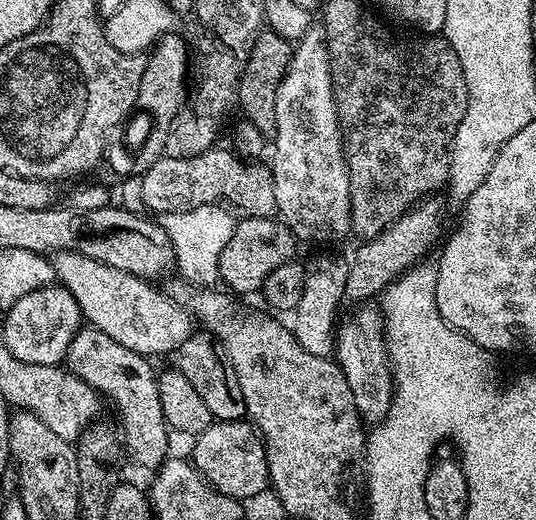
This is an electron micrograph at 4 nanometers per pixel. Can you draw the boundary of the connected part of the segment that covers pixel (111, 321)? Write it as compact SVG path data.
M54 252L51 259L53 269L57 272L57 280L75 298L86 325L103 330L119 346L127 346L127 350L135 350L146 358L153 356L168 357L195 331L195 321L184 308L179 307L164 291L161 292L148 280L142 280L135 274L127 274L127 270L115 270L115 266L107 266L103 262L95 262L78 252Z

